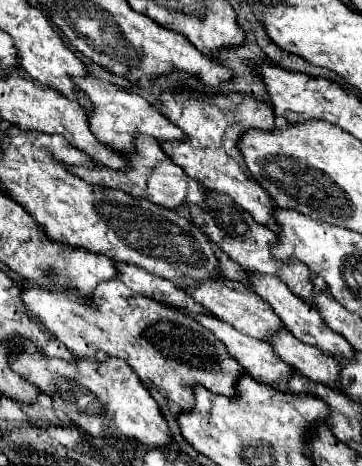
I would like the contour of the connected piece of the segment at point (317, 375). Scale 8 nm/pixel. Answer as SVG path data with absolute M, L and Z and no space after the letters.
M278 330L268 342L272 344L274 354L282 362L296 368L298 372L302 372L306 378L314 382L330 384L330 388L336 388L338 364L332 356L322 354L318 348L310 344L302 344L286 330Z

